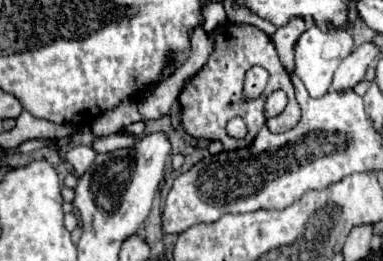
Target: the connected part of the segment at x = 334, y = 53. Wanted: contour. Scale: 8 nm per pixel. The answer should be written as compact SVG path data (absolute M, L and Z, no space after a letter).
M309 24L309 28L301 34L295 46L295 74L301 78L311 98L321 98L329 90L335 68L339 66L343 58L351 54L351 50L353 50L353 40L351 40L349 30L321 32L315 24Z

